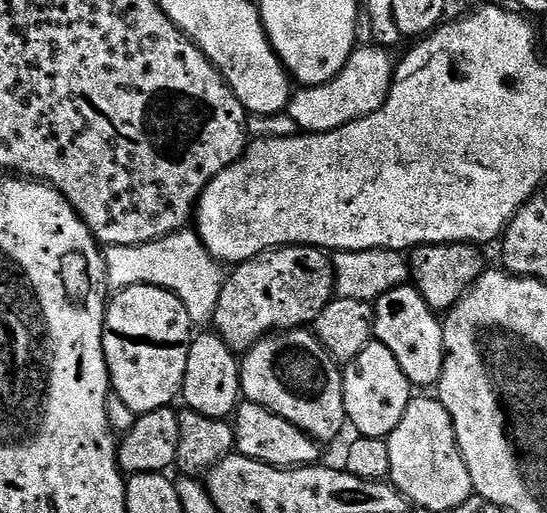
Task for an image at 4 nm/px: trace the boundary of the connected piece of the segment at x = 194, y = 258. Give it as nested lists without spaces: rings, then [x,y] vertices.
[[[191,229],[172,232],[162,239],[134,246],[109,245],[104,251],[107,266],[107,287],[114,292],[136,285],[152,285],[175,292],[186,306],[195,325],[211,323],[217,310],[218,297],[225,282],[221,265],[206,250],[199,235]]]

